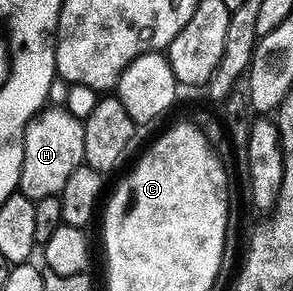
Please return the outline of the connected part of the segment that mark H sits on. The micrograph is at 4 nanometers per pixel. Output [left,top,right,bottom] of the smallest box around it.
[19,107,85,203]

